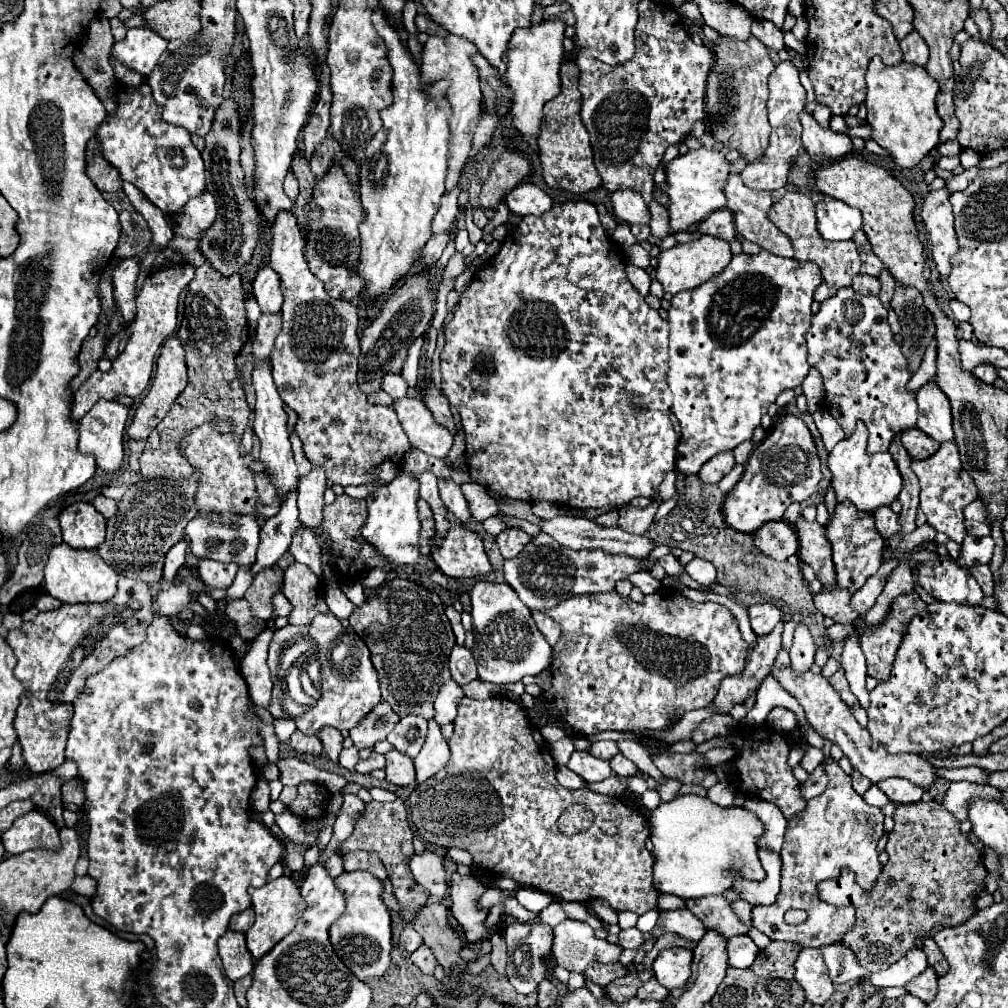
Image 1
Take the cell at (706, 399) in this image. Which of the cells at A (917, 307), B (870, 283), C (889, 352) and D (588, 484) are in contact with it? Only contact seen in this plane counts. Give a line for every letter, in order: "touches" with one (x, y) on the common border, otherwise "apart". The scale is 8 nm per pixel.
A: apart
B: apart
C: touches (806, 343)
D: touches (668, 367)

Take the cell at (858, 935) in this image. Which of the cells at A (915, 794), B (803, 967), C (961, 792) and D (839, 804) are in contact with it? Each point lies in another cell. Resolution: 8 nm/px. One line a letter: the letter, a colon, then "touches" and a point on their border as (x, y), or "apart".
A: touches (910, 803)
B: apart
C: touches (949, 812)
D: touches (848, 905)

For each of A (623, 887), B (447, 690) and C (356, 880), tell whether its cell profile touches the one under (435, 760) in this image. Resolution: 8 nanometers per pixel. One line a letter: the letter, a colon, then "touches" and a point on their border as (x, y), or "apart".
A: touches (441, 768)
B: touches (436, 723)
C: apart

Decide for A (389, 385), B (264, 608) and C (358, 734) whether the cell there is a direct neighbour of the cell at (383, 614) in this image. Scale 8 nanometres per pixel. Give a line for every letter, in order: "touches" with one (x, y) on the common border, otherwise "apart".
A: apart
B: apart
C: touches (391, 707)

